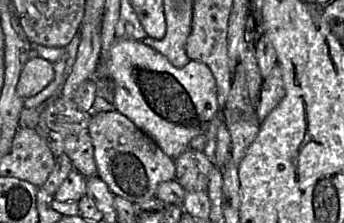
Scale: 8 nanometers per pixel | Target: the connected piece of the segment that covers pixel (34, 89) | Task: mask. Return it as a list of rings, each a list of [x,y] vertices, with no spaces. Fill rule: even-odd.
[[[32,57],[23,66],[16,92],[24,100],[35,96],[54,80],[54,76],[51,62],[41,57]]]

